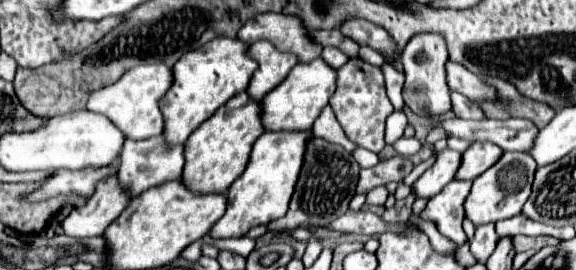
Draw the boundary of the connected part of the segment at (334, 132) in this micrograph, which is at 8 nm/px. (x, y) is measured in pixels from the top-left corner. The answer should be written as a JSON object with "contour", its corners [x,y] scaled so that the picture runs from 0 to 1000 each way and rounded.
{"contour":[[[566,396],[566,404],[559,411],[559,426],[549,441],[549,456],[545,456],[542,478],[545,478],[545,500],[552,500],[552,507],[559,507],[559,515],[566,515],[566,522],[573,522],[573,530],[587,530],[587,537],[594,537],[604,567],[615,567],[618,530],[611,530],[611,522],[601,507],[601,493],[594,485],[594,470],[590,470],[590,456],[583,448],[583,433],[580,433],[580,419],[576,419],[573,396]]]}

